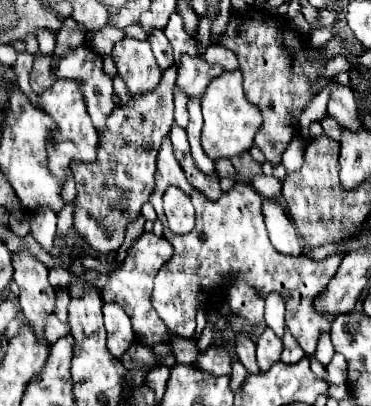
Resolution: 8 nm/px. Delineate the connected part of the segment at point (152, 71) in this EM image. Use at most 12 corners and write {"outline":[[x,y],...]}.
{"outline":[[123,38],[113,60],[131,94],[151,92],[161,70],[147,40]]}

